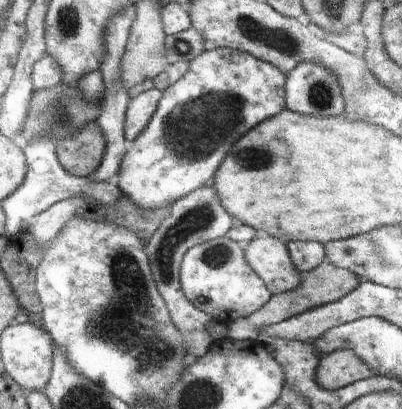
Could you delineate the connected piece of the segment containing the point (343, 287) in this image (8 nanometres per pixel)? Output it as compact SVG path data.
M320 264L313 270L303 274L303 282L296 290L280 295L272 295L270 300L264 304L262 309L250 314L246 319L240 318L232 321L227 327L227 338L230 340L257 340L257 334L272 324L277 324L298 314L328 305L341 300L348 292L355 290L362 282L362 279L347 269L334 267L332 264Z

